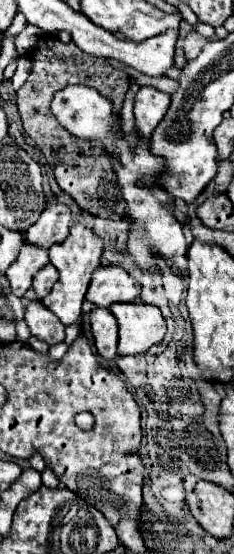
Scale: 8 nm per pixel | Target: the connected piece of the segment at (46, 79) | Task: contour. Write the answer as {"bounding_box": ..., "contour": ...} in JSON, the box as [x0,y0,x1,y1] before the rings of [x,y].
{"bounding_box":[17,38,131,220],"contour":[[[57,38],[43,40],[41,46],[37,46],[37,50],[33,52],[31,60],[33,68],[29,72],[29,78],[17,92],[17,106],[25,132],[47,158],[61,190],[69,194],[79,208],[87,210],[97,218],[123,220],[125,200],[121,200],[117,176],[113,176],[113,166],[109,156],[105,156],[105,148],[101,148],[101,144],[93,144],[91,140],[79,140],[65,132],[65,128],[61,128],[61,124],[57,124],[55,116],[51,114],[49,104],[57,90],[65,88],[67,84],[73,84],[73,80],[87,80],[89,86],[97,88],[105,98],[113,100],[113,112],[121,112],[125,94],[131,84],[129,76],[123,70],[113,68],[105,58],[101,60],[97,56],[89,56],[81,52],[73,42],[63,44]]]}

